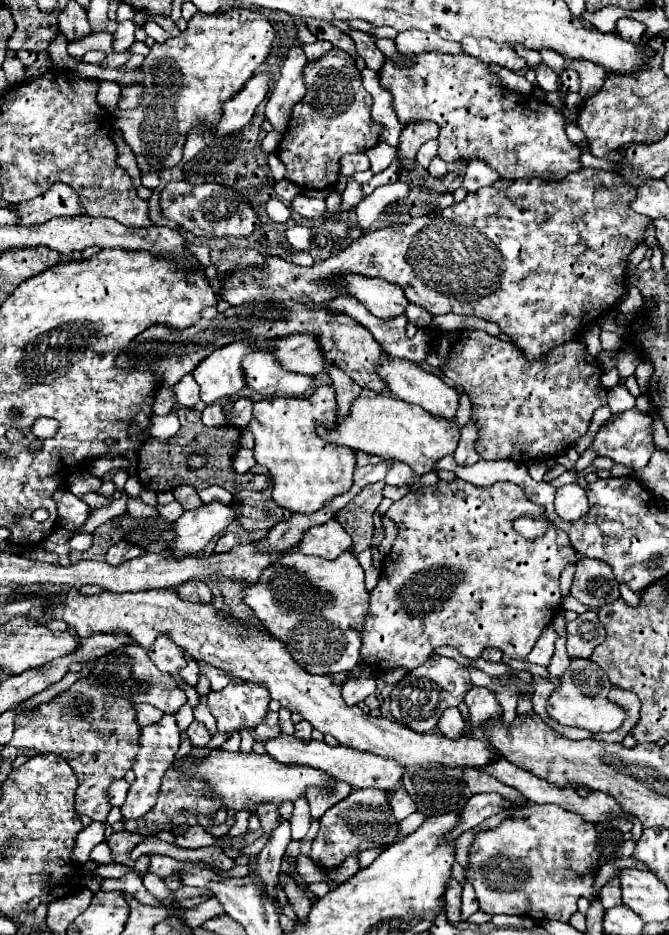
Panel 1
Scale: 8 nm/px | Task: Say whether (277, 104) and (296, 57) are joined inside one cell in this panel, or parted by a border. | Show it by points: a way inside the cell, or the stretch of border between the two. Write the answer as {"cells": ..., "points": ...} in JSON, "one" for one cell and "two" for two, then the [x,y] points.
{"cells":"one","points":[[286,81]]}

